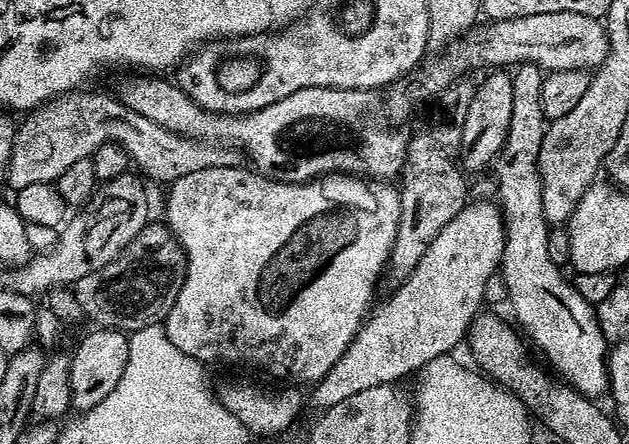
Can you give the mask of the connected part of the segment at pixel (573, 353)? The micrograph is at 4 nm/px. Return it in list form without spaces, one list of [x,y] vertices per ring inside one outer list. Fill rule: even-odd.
[[[520,65],[514,70],[513,115],[505,143],[493,162],[495,181],[499,184],[497,204],[507,226],[501,277],[503,273],[503,285],[518,328],[535,340],[536,347],[551,360],[550,368],[578,393],[599,399],[609,389],[609,342],[599,326],[596,306],[587,302],[568,278],[567,281],[563,278],[564,270],[549,257],[547,246],[549,222],[543,215],[543,188],[539,178],[541,143],[548,126],[539,102],[544,76],[544,70],[538,65]]]

